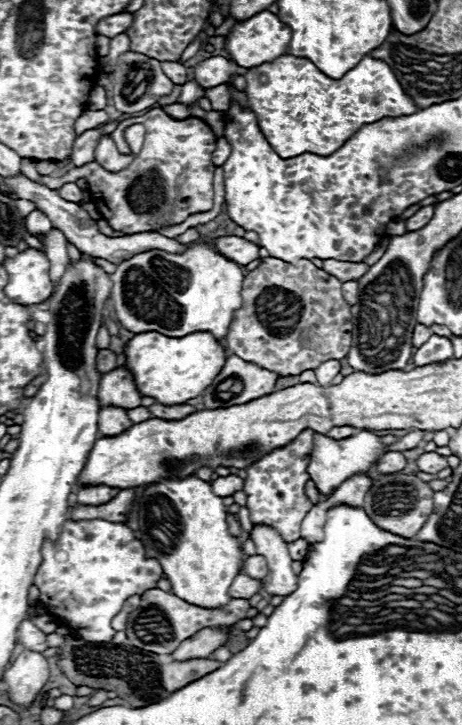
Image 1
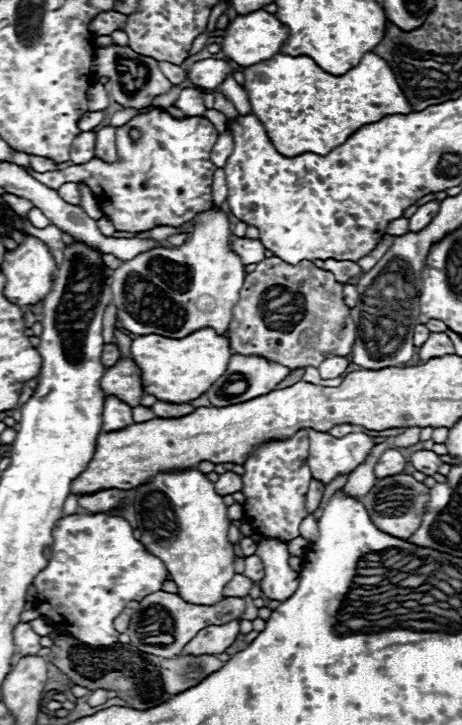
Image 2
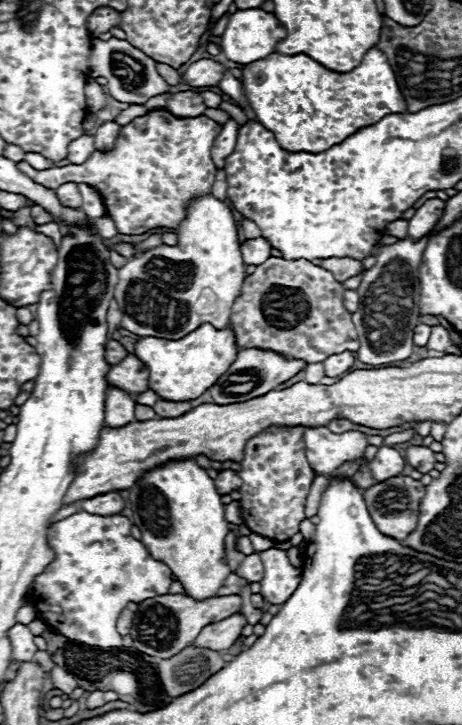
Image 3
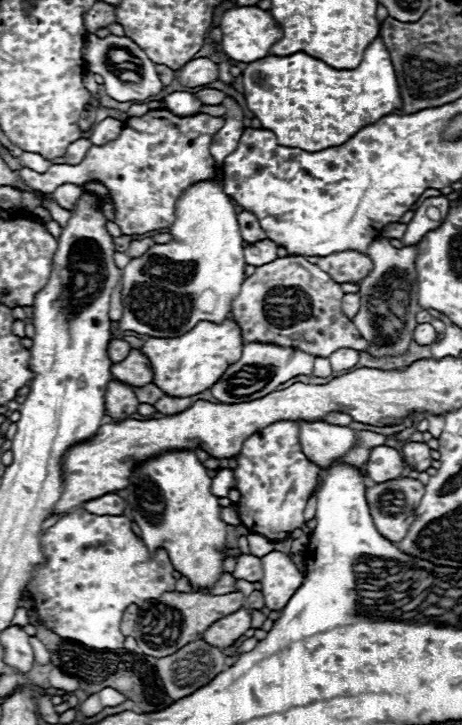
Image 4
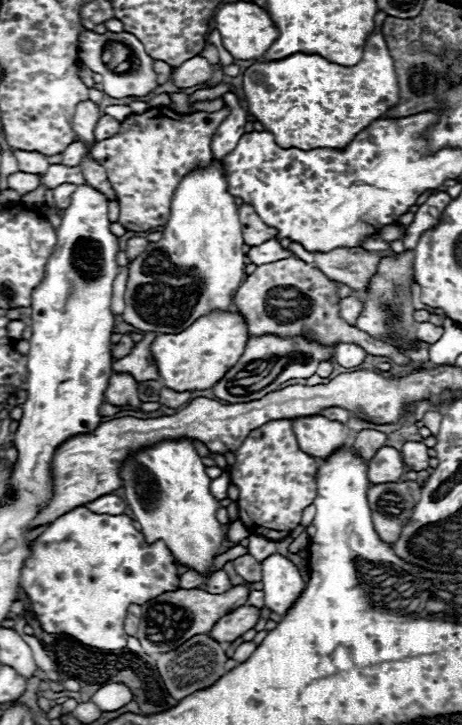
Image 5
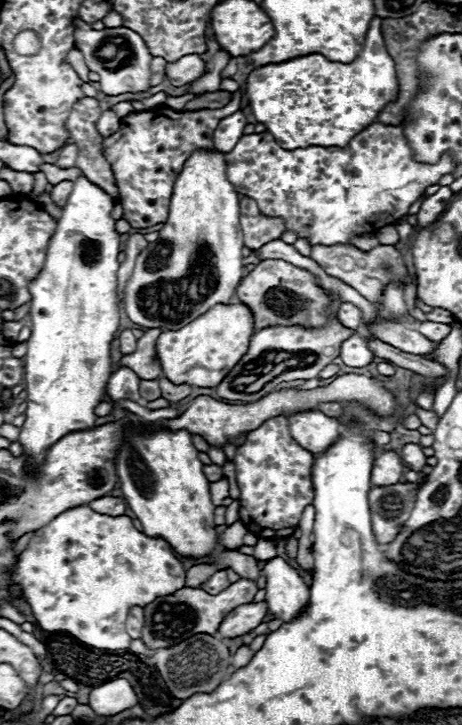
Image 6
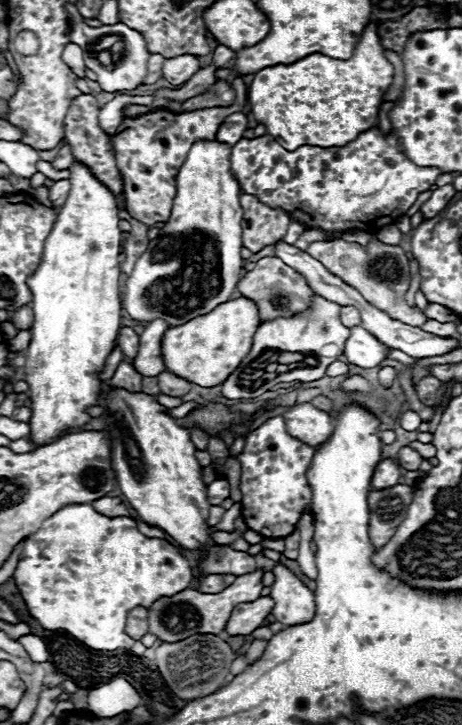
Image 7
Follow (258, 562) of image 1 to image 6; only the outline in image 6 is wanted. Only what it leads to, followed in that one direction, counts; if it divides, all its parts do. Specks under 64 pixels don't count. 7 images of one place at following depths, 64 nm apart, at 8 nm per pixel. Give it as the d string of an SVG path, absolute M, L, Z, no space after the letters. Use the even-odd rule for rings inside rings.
M224 550L222 554L218 554L214 558L214 562L220 564L220 568L232 568L240 578L248 578L248 580L258 580L260 578L260 568L258 562L254 560L254 556L246 556L234 550Z

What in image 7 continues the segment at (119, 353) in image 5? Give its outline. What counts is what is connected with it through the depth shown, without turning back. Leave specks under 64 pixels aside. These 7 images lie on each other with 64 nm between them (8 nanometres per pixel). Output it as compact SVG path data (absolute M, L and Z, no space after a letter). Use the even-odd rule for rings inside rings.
M122 328L120 330L120 334L118 334L118 346L120 346L120 350L124 352L124 356L126 358L134 358L136 356L136 352L138 352L138 342L140 342L140 338L138 338L138 334L132 330L132 328Z

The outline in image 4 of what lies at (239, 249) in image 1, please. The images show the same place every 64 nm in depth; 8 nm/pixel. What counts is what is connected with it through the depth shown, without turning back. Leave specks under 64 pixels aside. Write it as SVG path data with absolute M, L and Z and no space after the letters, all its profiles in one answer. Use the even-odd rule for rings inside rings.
M268 238L244 246L244 260L246 260L246 264L262 266L262 264L272 262L274 258L278 258L276 256L276 244L272 240L268 240Z

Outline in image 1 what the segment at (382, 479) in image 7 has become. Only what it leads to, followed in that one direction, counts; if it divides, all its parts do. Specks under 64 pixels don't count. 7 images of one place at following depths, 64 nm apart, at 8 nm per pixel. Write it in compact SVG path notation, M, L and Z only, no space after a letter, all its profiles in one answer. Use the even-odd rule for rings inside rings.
M386 452L380 456L376 468L382 472L382 474L394 474L394 472L400 472L402 468L406 466L406 458L402 452Z

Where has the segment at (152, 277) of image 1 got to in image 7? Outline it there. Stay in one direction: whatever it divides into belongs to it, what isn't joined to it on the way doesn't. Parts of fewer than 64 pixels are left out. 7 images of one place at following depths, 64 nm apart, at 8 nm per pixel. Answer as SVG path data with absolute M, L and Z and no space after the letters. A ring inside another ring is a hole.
M196 142L176 176L176 196L172 202L170 220L160 228L156 240L148 244L148 250L136 260L132 274L124 282L122 306L132 320L152 322L156 318L164 320L170 328L182 326L184 322L208 314L218 304L228 302L232 292L242 278L242 206L240 206L240 186L230 174L230 146L212 142Z

